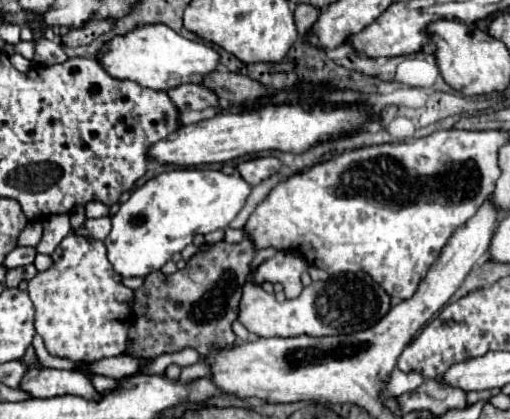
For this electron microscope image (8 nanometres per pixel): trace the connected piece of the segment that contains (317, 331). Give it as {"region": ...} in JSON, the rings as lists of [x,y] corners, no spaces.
{"region":[[[344,273],[330,277],[328,281],[316,281],[308,287],[302,289],[300,297],[296,299],[286,299],[278,303],[274,295],[266,293],[262,287],[254,287],[250,281],[246,283],[246,291],[242,293],[242,311],[238,321],[254,335],[258,337],[300,337],[300,335],[310,335],[310,337],[328,337],[328,335],[348,335],[354,331],[364,331],[374,327],[386,313],[390,311],[390,295],[368,275],[368,273]]]}

